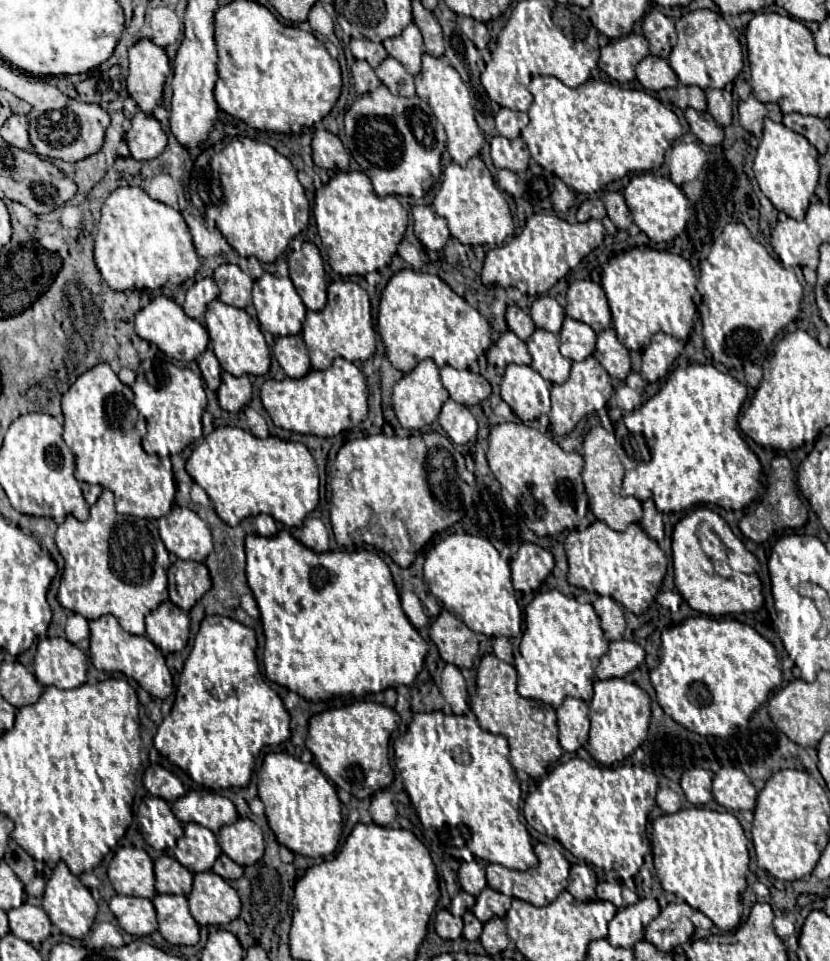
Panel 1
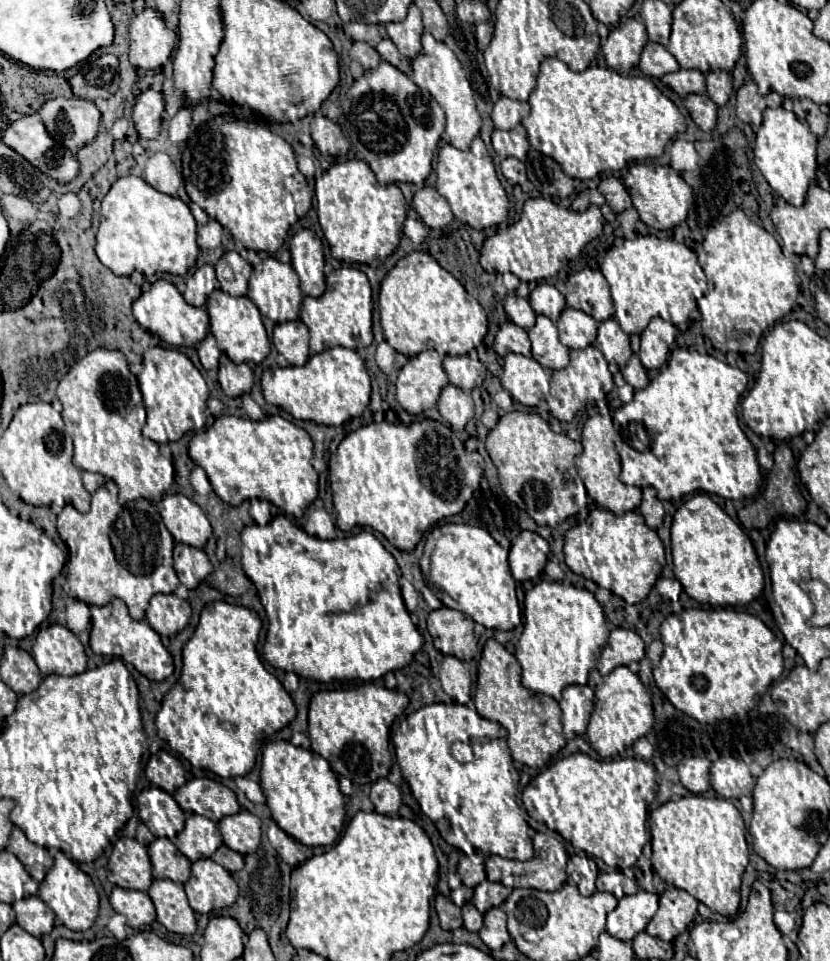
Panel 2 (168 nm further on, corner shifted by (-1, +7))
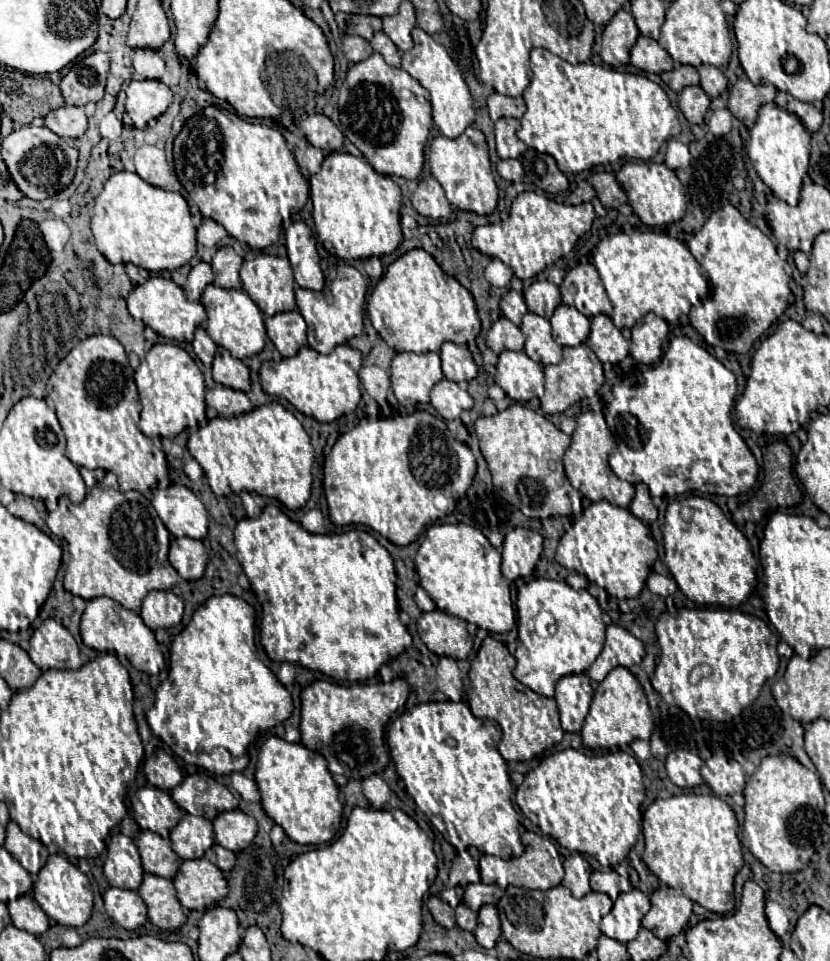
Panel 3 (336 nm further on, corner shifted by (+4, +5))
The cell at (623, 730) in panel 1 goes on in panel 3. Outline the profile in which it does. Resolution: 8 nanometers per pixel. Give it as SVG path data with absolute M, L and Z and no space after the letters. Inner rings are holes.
M617 667L597 685L589 715L581 729L581 737L583 745L589 749L617 751L617 749L627 749L629 743L635 739L650 739L653 727L653 715L647 705L647 697L643 693L641 683L629 669Z

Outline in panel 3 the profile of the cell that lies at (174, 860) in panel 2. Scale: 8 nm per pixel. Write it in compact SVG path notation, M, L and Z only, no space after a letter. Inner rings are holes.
M143 831L141 837L137 839L137 849L143 861L143 869L147 873L153 873L165 879L175 877L181 865L181 857L177 857L177 853L171 849L171 843L167 839L157 837L157 833Z

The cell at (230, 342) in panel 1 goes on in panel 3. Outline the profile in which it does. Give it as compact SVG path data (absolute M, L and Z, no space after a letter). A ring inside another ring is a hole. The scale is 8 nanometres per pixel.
M209 285L203 295L201 303L207 311L207 333L209 337L229 349L229 353L237 359L251 357L259 353L265 345L265 323L263 323L263 313L259 307L253 303L253 299L243 291L243 289L221 289L217 285Z

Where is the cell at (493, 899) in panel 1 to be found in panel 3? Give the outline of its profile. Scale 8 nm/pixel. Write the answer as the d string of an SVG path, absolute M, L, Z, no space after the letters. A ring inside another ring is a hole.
M475 883L475 885L467 885L465 887L465 895L463 901L479 911L483 905L495 905L503 895L503 889L499 889L497 885L485 885L485 883Z

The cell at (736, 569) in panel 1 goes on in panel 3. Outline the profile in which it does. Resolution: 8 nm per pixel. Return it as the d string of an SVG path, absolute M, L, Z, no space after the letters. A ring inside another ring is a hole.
M691 495L675 500L667 507L665 525L665 563L679 589L699 605L741 605L755 587L755 557L745 535L723 515L723 511L709 499ZM685 505L693 511L689 523L683 519L681 509Z

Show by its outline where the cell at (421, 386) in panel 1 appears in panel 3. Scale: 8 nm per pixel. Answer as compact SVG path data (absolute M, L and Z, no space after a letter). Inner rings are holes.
M397 353L391 361L391 387L405 407L429 403L429 391L441 379L439 353Z

